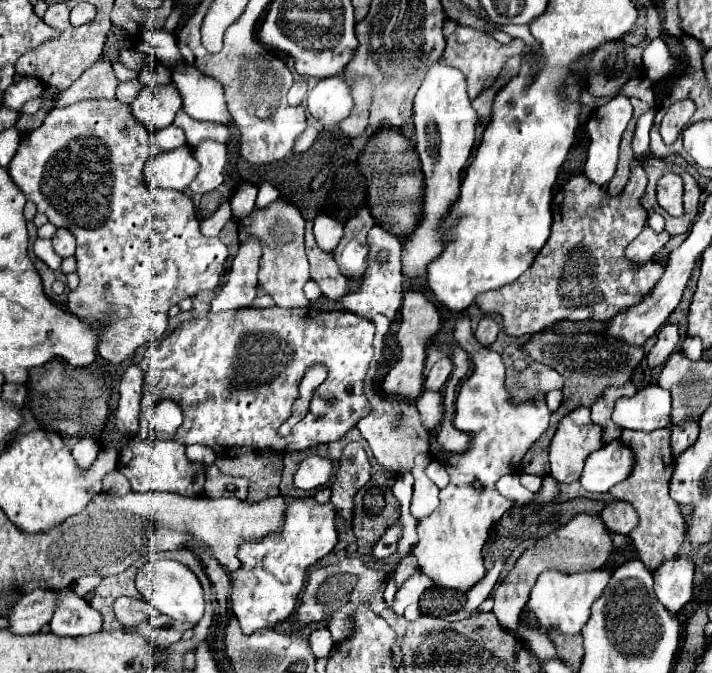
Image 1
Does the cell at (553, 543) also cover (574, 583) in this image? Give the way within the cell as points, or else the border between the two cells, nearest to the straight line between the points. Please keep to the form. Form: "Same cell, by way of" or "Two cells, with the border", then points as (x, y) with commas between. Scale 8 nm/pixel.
Two cells, with the border (522, 616), (521, 611), (524, 604), (528, 601), (531, 589), (534, 587), (538, 576), (544, 570), (556, 569), (565, 573), (578, 573), (606, 567)

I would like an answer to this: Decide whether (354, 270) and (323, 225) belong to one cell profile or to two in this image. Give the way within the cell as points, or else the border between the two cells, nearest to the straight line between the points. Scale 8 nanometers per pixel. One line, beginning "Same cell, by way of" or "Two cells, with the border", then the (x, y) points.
Two cells, with the border (331, 253), (335, 250), (335, 247), (339, 244), (339, 241), (342, 239), (344, 224)

